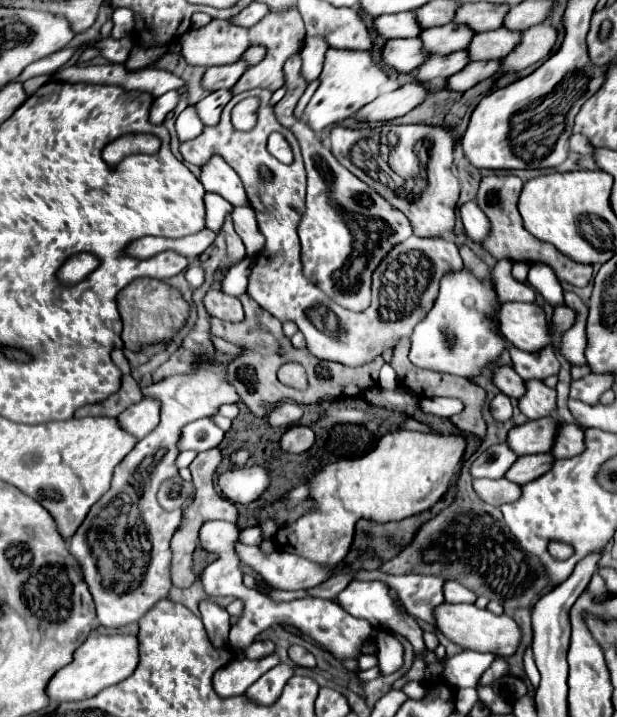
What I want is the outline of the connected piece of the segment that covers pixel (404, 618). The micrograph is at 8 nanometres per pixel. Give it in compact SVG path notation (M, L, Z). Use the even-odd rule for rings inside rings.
M353 580L353 583L349 583L349 587L347 587L345 591L339 593L339 603L341 603L341 607L343 607L349 615L353 615L353 617L357 617L357 619L369 621L375 629L385 629L385 631L393 631L393 633L403 635L403 637L415 647L417 655L423 653L425 643L423 643L423 629L421 629L421 625L401 607L401 603L399 603L397 599L391 597L387 583L383 583L383 581L379 580Z

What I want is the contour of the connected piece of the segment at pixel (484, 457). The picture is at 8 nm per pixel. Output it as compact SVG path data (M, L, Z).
M507 443L493 445L475 459L475 463L471 465L471 477L473 479L477 477L501 479L509 471L509 467L517 461L517 457L519 455Z

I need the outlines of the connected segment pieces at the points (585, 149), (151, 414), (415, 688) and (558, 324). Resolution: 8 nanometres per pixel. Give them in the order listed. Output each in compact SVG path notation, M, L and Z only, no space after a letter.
M577 133L571 135L569 147L571 147L571 151L581 153L581 155L593 155L593 151L595 151L595 147L589 143L589 139L585 139L585 135L577 135Z
M143 397L139 403L133 403L129 409L125 409L117 419L125 431L133 433L137 439L143 439L157 427L159 413L161 403L157 397Z
M411 681L403 687L403 691L411 697L411 699L423 699L427 695L427 687L425 683L417 683L417 681Z
M559 305L555 309L555 315L553 315L553 329L551 329L551 333L557 335L557 333L567 331L569 327L573 327L575 319L577 319L577 311L575 309L571 309L567 305Z

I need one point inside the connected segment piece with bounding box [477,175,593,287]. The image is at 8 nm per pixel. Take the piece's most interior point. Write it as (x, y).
(498, 194)

